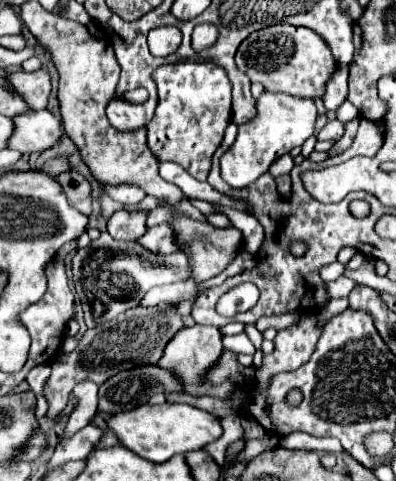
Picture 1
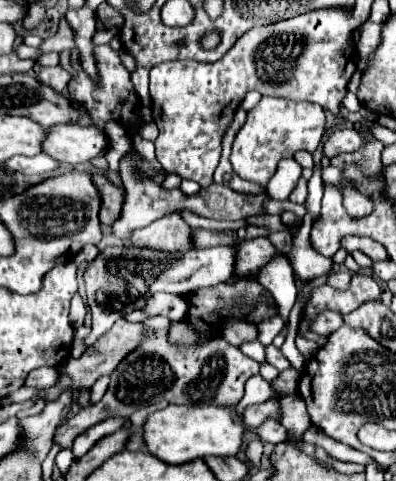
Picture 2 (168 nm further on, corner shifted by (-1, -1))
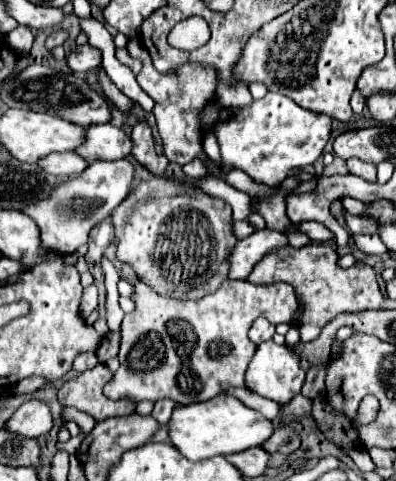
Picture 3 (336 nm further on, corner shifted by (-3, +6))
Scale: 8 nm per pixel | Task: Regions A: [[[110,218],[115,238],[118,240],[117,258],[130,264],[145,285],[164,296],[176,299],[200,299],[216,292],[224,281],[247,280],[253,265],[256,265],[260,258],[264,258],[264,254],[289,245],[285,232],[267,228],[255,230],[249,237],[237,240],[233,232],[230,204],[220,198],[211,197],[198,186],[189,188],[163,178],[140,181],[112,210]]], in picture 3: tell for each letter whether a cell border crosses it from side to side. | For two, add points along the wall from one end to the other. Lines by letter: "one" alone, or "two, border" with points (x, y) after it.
A: two, border (237, 240), (228, 254), (227, 279)

